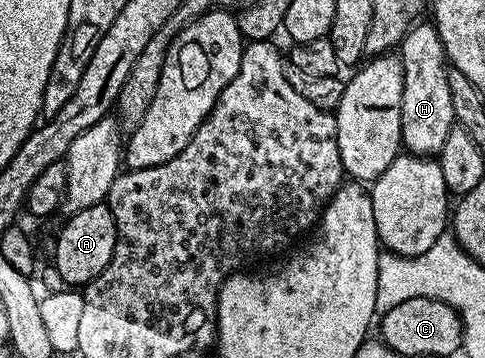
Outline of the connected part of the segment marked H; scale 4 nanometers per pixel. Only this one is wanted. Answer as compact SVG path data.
M418 21L400 43L402 61L402 133L400 141L405 152L425 157L439 156L450 129L457 126L454 104L450 97L448 73L450 64L444 54L442 37L435 22Z

